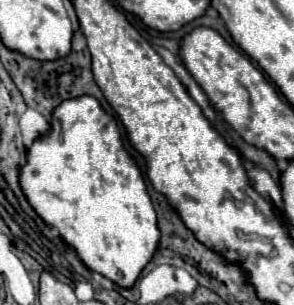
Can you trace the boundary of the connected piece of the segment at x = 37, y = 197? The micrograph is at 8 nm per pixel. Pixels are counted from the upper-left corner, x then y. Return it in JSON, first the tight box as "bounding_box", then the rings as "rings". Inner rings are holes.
{"bounding_box":[19,94,159,288],"rings":[[[87,94],[77,96],[73,100],[63,100],[53,110],[51,130],[29,146],[19,180],[33,210],[47,226],[59,230],[61,238],[75,248],[77,256],[89,270],[99,272],[123,288],[131,288],[135,284],[159,242],[157,216],[141,170],[123,148],[117,122],[101,108],[97,98]]]}

